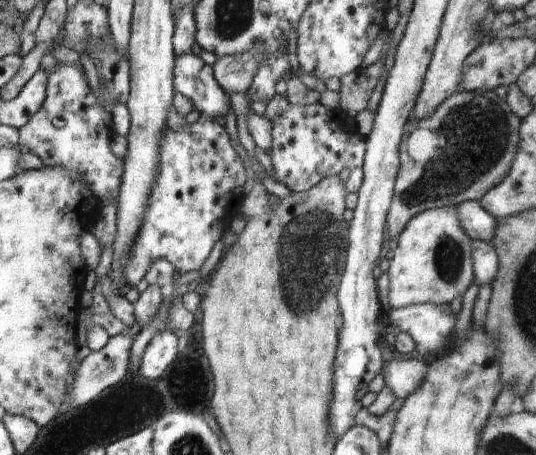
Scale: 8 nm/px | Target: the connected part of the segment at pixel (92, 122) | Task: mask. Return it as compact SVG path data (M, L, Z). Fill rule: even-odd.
M57 63L55 71L47 74L50 82L46 85L46 99L42 109L32 118L29 124L19 129L18 149L21 153L29 151L41 159L43 166L77 169L83 177L83 185L87 185L99 197L101 206L107 205L111 199L118 198L119 187L124 171L124 161L117 159L111 152L113 135L112 115L99 104L93 94L88 78L74 63Z

